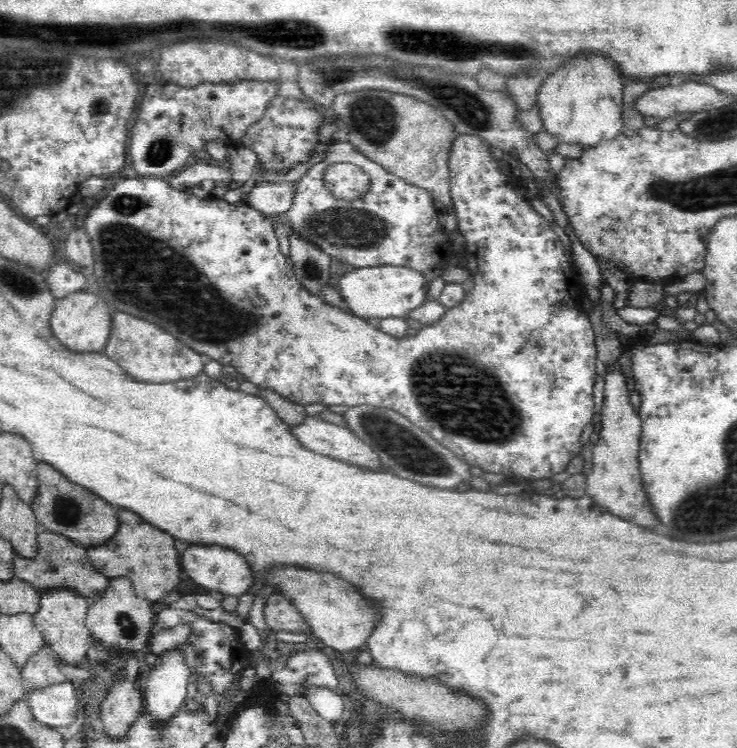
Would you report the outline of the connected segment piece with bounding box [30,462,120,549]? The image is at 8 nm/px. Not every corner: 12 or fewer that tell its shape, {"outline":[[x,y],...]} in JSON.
{"outline":[[38,463],[42,532],[85,549],[120,526],[117,507]]}

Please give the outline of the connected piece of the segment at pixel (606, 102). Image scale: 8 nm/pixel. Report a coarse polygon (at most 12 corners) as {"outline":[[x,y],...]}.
{"outline":[[580,50],[543,81],[543,129],[583,148],[620,132],[620,63]]}

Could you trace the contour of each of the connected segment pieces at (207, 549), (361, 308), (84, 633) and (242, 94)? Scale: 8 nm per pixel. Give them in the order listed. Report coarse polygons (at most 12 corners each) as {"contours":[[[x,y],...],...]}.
{"contours":[[[191,545],[181,565],[194,583],[225,596],[252,586],[230,549]],[[354,269],[338,280],[352,314],[404,317],[431,300],[422,271]],[[68,590],[41,595],[33,617],[45,646],[68,668],[99,648],[88,601]],[[270,80],[150,81],[131,134],[137,176],[174,174],[206,139],[238,140]]]}

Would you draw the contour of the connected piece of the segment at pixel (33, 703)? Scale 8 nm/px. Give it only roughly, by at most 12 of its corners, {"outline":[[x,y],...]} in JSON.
{"outline":[[69,679],[27,702],[36,722],[62,732],[76,720]]}

